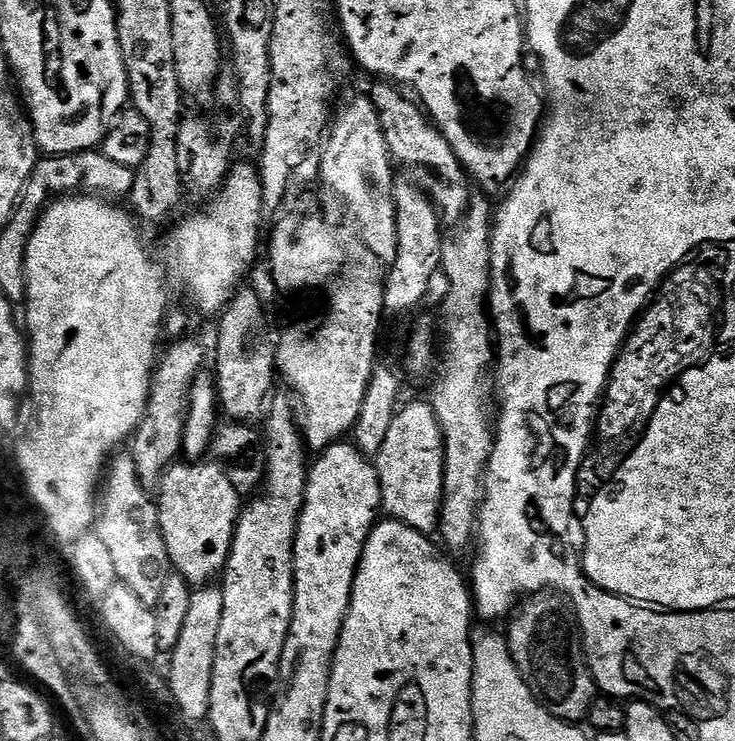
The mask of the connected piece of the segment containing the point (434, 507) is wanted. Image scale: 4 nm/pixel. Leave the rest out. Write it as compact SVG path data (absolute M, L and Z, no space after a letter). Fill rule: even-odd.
M429 401L406 404L407 402L396 412L394 421L390 422L389 432L374 458L379 480L380 506L385 517L402 521L404 525L430 536L439 529L441 500L444 497L444 432Z

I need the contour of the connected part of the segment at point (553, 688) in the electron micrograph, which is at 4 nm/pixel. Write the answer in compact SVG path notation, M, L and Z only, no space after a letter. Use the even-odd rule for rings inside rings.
M555 590L533 592L519 605L515 616L516 621L506 631L508 649L532 696L559 720L583 721L598 689L584 655L573 605Z

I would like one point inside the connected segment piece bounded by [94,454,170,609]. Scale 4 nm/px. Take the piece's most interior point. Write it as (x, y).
(129, 521)

